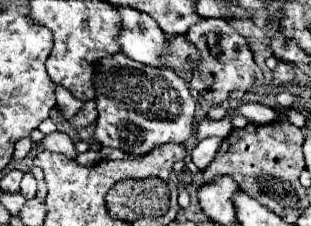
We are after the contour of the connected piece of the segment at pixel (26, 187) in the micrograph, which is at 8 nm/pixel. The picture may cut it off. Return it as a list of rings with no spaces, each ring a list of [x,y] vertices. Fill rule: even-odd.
[[[25,172],[23,180],[21,180],[21,192],[25,198],[33,198],[37,192],[37,180],[33,176],[33,172]]]

